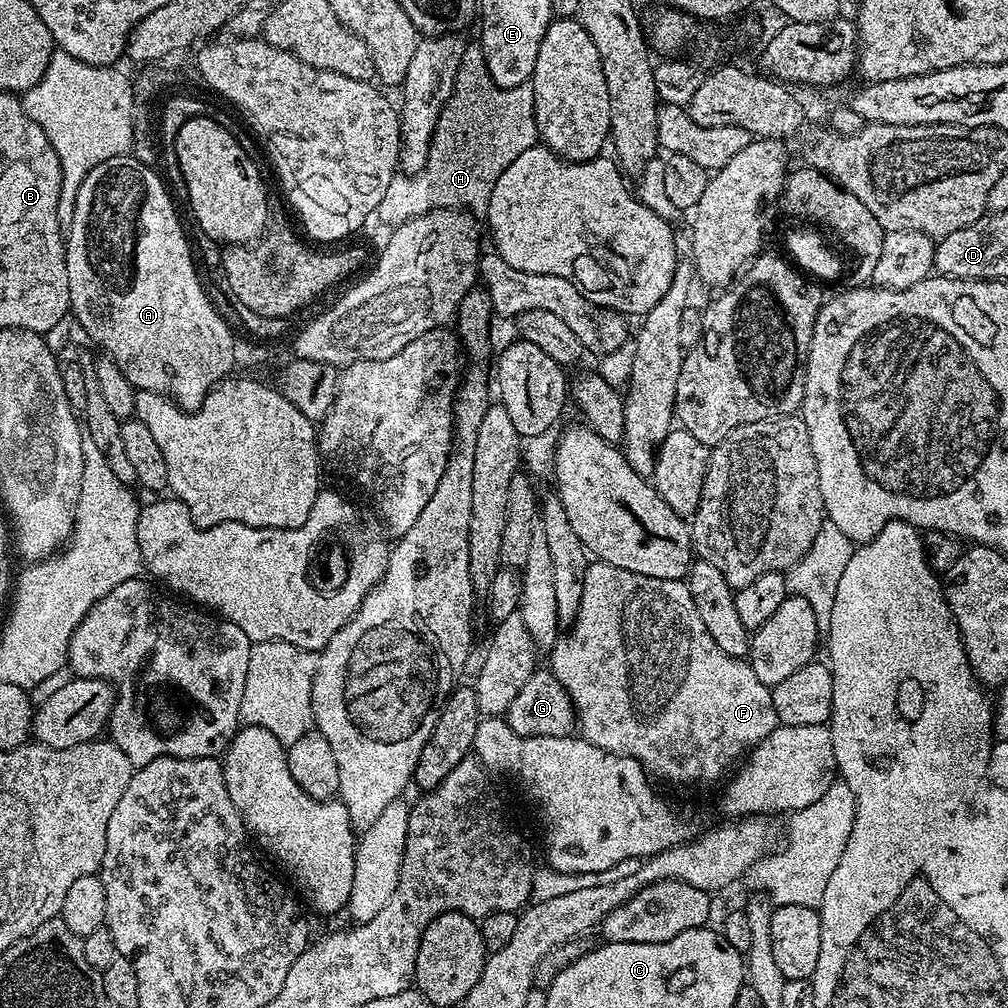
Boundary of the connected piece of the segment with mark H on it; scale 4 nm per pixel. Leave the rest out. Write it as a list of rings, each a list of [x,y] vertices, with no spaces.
[[[469,43],[450,102],[438,118],[426,166],[421,172],[397,174],[387,181],[378,216],[388,226],[395,226],[433,212],[435,208],[487,213],[488,199],[502,170],[537,140],[531,83],[520,84],[517,88],[498,87],[486,70],[484,51],[479,43]]]

